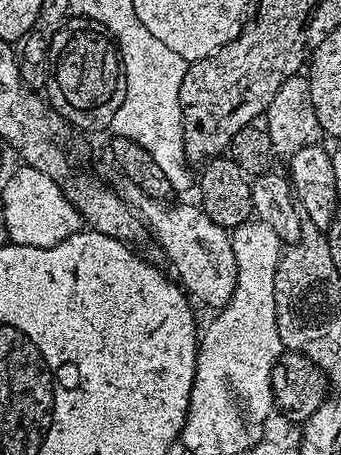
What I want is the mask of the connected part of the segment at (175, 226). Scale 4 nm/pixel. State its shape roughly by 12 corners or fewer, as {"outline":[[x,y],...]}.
{"outline":[[149,198],[140,215],[185,291],[225,308],[238,281],[231,233],[197,203]]}

